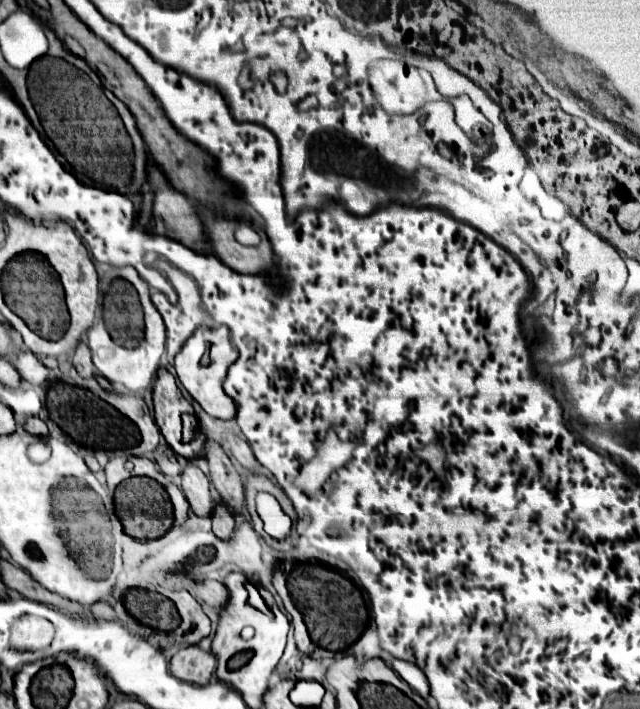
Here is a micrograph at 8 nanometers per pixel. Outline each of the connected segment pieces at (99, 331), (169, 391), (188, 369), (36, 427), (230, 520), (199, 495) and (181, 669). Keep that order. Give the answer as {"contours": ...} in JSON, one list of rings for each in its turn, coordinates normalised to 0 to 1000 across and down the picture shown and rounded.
{"contours":[[[[195,375],[195,378],[180,378],[177,381],[186,392],[198,392],[217,412],[217,420],[220,420],[220,432],[223,432],[223,440],[227,440],[227,474],[223,480],[217,482],[214,491],[208,494],[198,494],[192,488],[183,488],[177,482],[177,477],[170,474],[170,468],[164,465],[164,457],[161,451],[155,449],[152,457],[145,463],[139,463],[136,468],[136,485],[145,496],[145,513],[152,519],[155,528],[161,528],[164,533],[173,533],[173,539],[189,539],[195,542],[202,550],[217,550],[217,547],[236,547],[239,536],[230,536],[239,530],[239,519],[242,513],[252,513],[252,499],[258,494],[258,457],[255,457],[255,449],[252,443],[245,440],[245,434],[239,432],[236,420],[233,420],[233,403],[227,401],[227,395],[220,395],[214,389],[214,381],[208,375]]],[[[248,519],[245,536],[239,542],[239,573],[242,573],[242,592],[258,615],[261,626],[292,649],[305,643],[317,643],[317,632],[305,623],[289,626],[283,621],[283,587],[298,584],[298,570],[286,561],[270,528],[261,519]]],[[[314,460],[302,468],[302,474],[286,485],[283,496],[273,502],[273,522],[277,522],[277,533],[283,536],[286,547],[317,573],[317,578],[336,590],[345,590],[345,592],[364,592],[370,587],[370,570],[364,570],[361,559],[355,559],[348,553],[348,533],[355,528],[355,519],[358,519],[358,511],[336,511],[333,516],[323,516],[317,519],[311,511],[314,511],[314,502],[320,496],[320,488],[330,482],[330,465],[323,460]]],[[[45,587],[45,590],[39,590],[36,604],[39,604],[42,609],[48,609],[48,612],[73,615],[73,598],[70,598],[64,590],[58,590],[58,587]]],[[[336,711],[336,719],[333,719],[333,728],[330,728],[330,736],[333,736],[333,753],[339,759],[355,759],[364,745],[367,745],[367,731],[364,725],[358,725],[358,719],[352,717],[352,711]]],[[[292,654],[283,666],[283,691],[298,711],[302,722],[311,728],[330,725],[336,700],[330,697],[330,683],[327,674],[302,654]]],[[[308,908],[283,914],[267,928],[267,951],[286,962],[298,965],[323,965],[336,951],[339,928],[333,920],[314,917]]]]}

